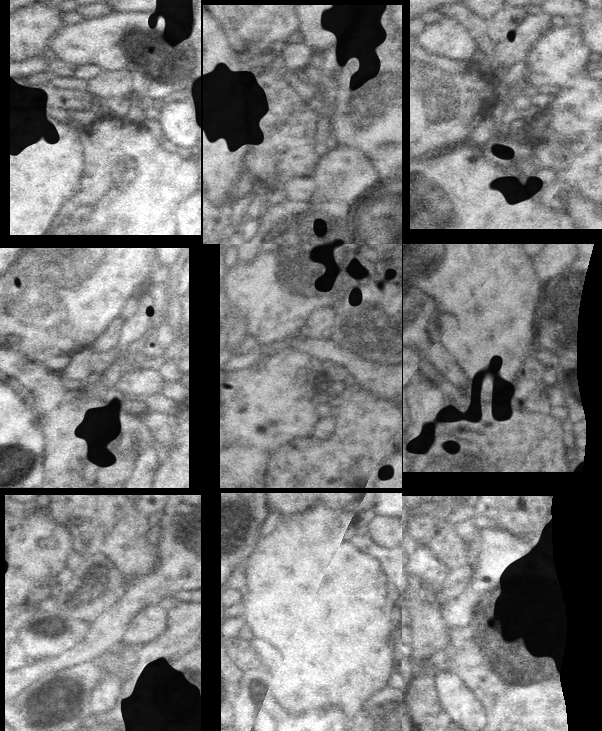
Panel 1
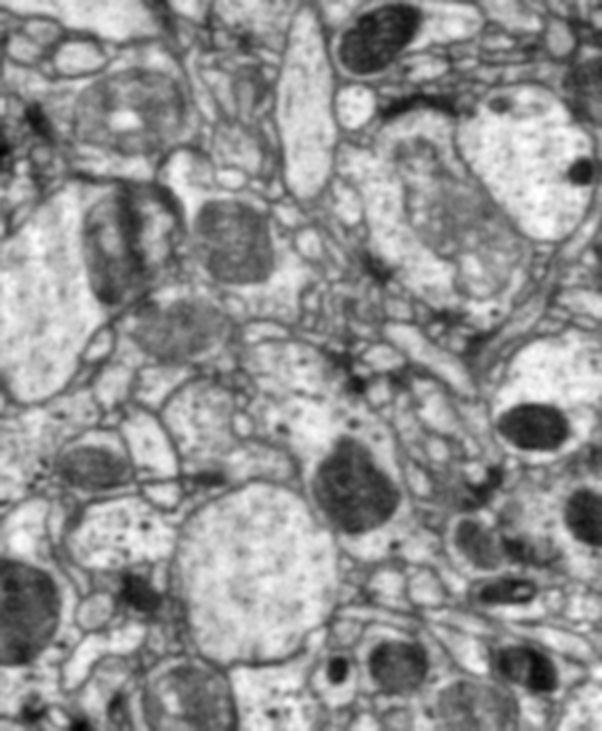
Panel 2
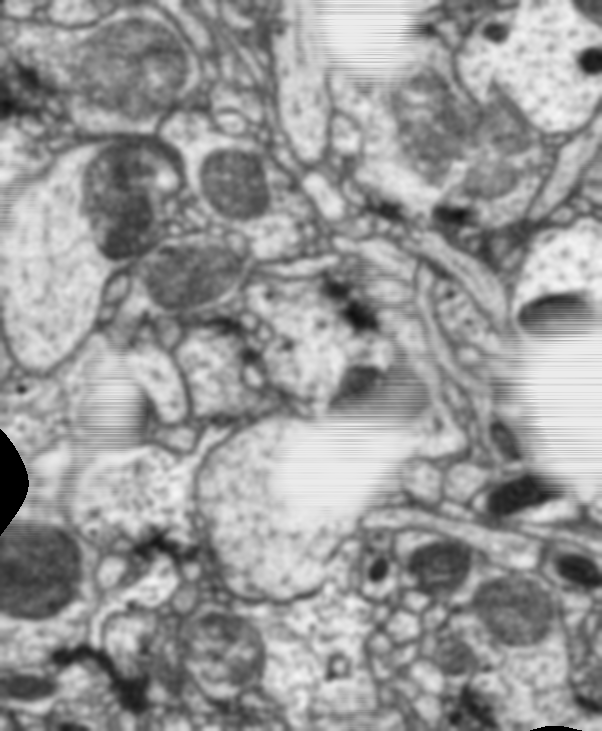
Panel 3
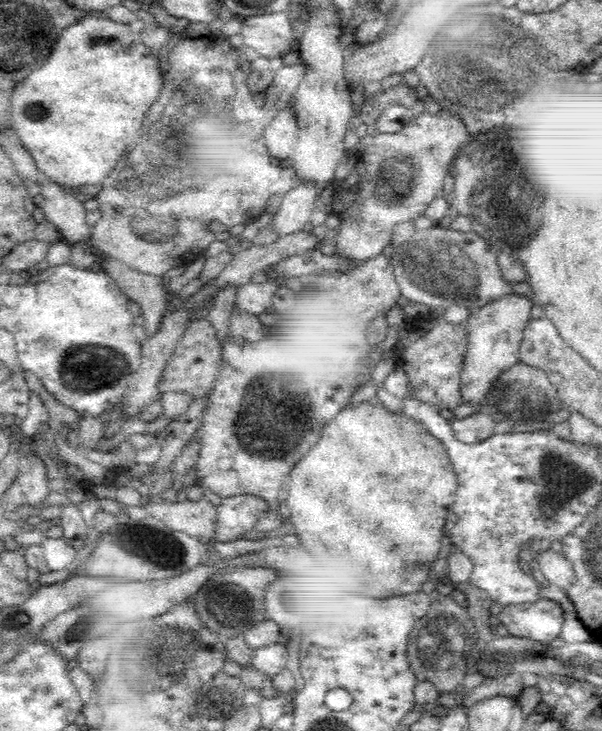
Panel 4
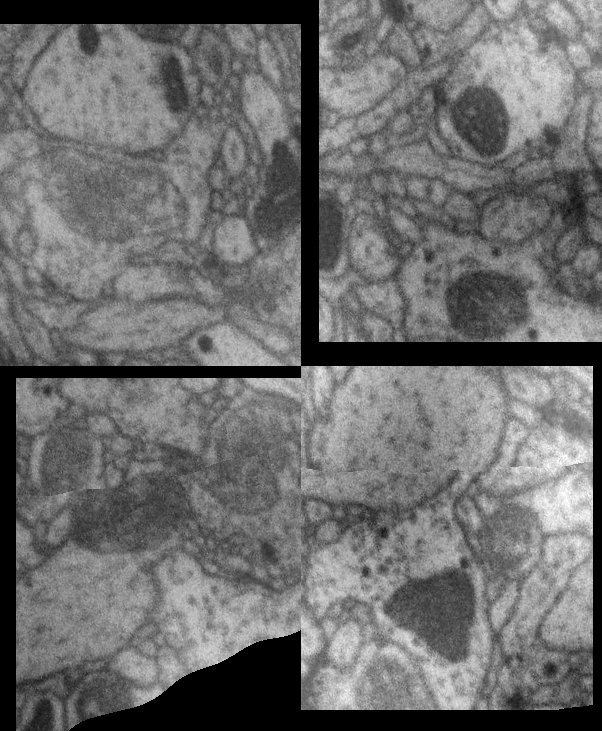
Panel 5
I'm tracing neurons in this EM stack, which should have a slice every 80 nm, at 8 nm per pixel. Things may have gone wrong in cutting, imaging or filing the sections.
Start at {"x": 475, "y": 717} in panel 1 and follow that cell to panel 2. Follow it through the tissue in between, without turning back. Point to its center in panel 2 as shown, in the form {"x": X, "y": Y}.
{"x": 127, "y": 639}

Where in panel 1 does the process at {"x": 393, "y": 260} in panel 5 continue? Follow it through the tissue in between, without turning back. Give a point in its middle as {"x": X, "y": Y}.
{"x": 153, "y": 623}

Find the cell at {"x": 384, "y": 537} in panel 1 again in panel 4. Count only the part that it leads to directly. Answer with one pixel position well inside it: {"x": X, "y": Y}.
{"x": 472, "y": 429}

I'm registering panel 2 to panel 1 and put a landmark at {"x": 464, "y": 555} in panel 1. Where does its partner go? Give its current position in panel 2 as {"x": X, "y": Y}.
{"x": 62, "y": 529}

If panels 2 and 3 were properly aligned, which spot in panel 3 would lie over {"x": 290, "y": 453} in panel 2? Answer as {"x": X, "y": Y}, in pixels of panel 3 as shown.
{"x": 307, "y": 392}

